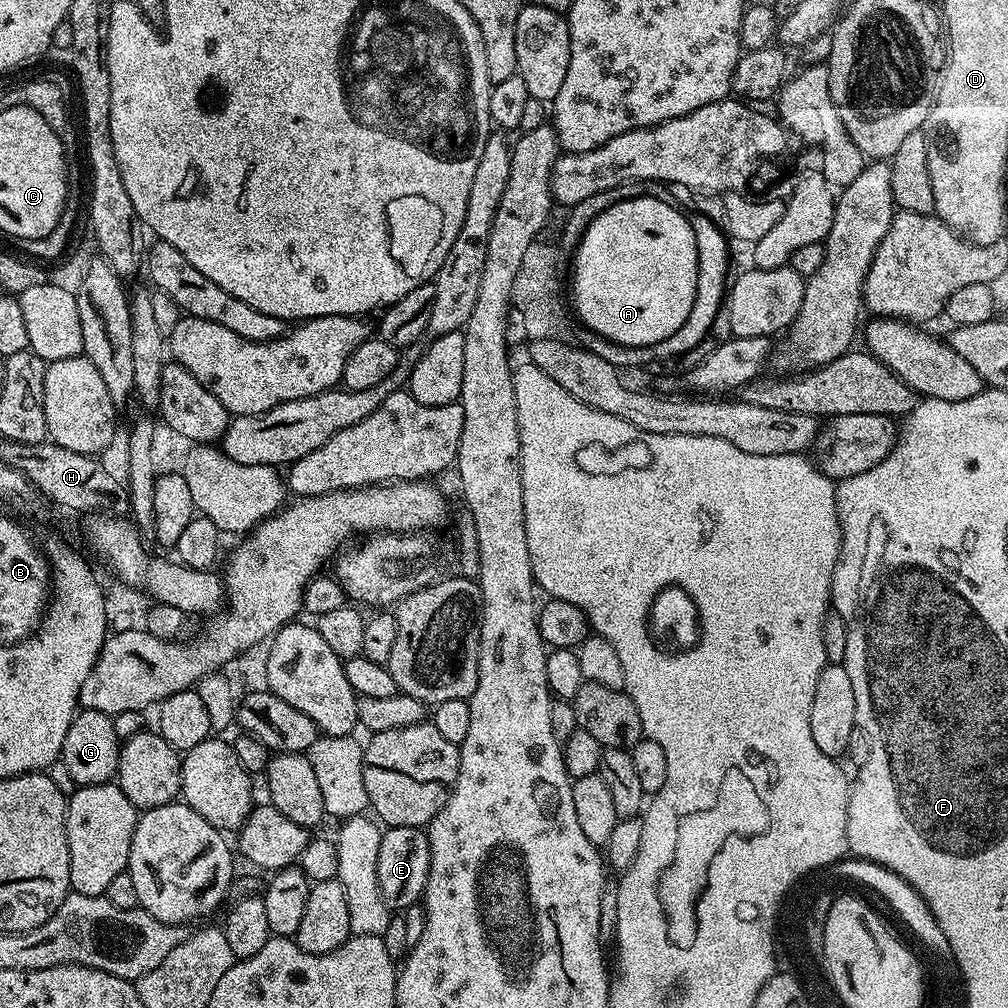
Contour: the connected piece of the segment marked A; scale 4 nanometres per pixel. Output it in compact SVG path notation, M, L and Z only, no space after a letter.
M629 195L627 199L618 201L604 213L594 218L588 229L582 233L580 243L576 245L570 256L576 261L576 304L579 312L584 312L585 328L600 328L601 334L616 336L616 341L624 348L648 348L652 344L670 338L686 318L690 318L690 306L694 306L694 294L698 290L698 246L694 246L694 230L692 221L676 204L667 199L659 200L656 196Z

